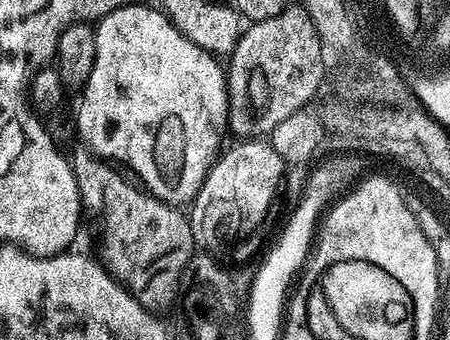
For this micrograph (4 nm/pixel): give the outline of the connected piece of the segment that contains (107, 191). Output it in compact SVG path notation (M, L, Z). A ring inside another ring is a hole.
M79 147L74 154L72 152L69 154L68 160L74 172L76 187L82 196L83 206L89 212L91 209L102 224L101 264L105 265L110 276L118 280L145 309L159 311L158 309L168 308L174 292L178 289L178 280L182 277L182 271L191 264L196 253L189 216L181 208L143 191L133 180L125 181L114 170L117 168L113 164L107 163L91 149Z

